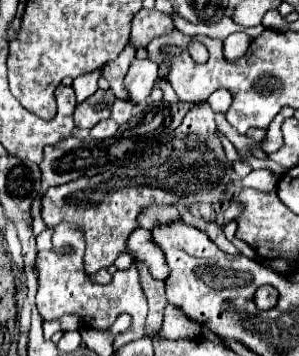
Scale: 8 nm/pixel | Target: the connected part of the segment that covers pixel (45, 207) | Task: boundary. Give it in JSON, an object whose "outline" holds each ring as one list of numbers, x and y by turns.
{"outline":[[198,103,186,113,180,127,172,131,168,139,158,141,158,145,152,145,150,149,138,153,136,157,132,157,128,165,110,169,102,175,80,177,78,181,48,189,42,199,42,219,48,227,54,227,60,221,70,221,84,231,86,235,84,267,86,267,86,273,92,275,94,271,98,271,98,267,108,267,116,261,120,253,126,253,126,241,130,233,138,229,138,215,142,209,152,205,182,205,186,209,194,203,212,205,216,201,222,201,230,181,232,181,232,163,226,159,224,147,218,139,214,111,210,109,208,103]]}

